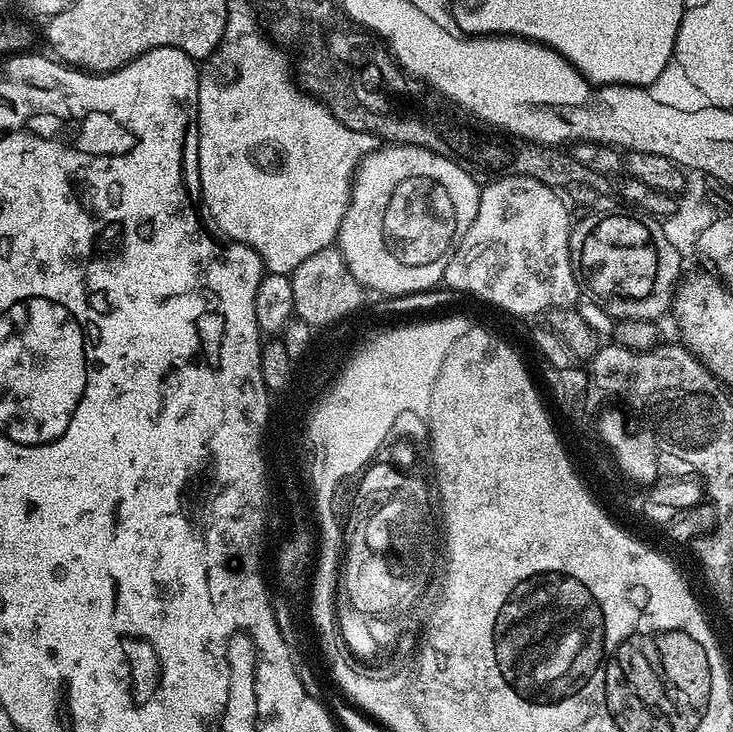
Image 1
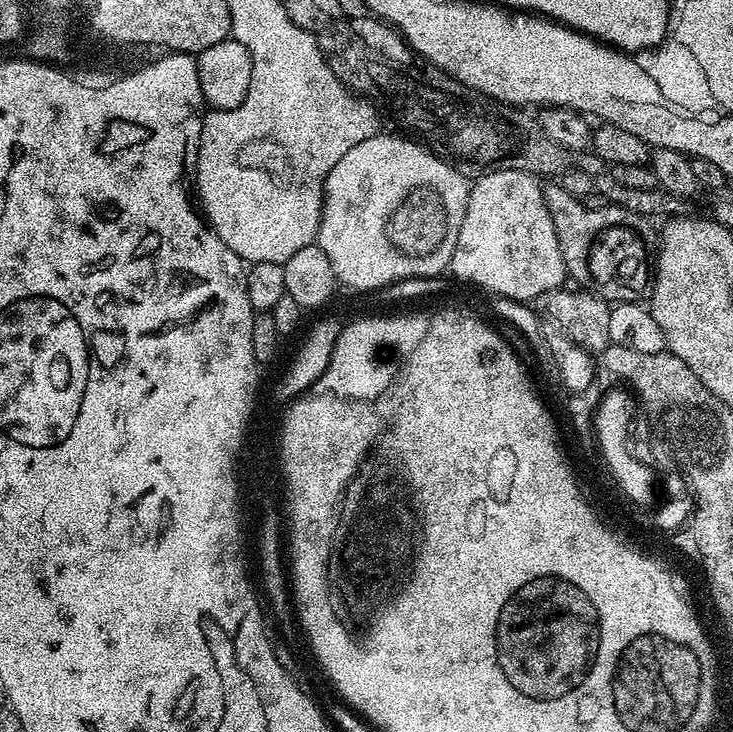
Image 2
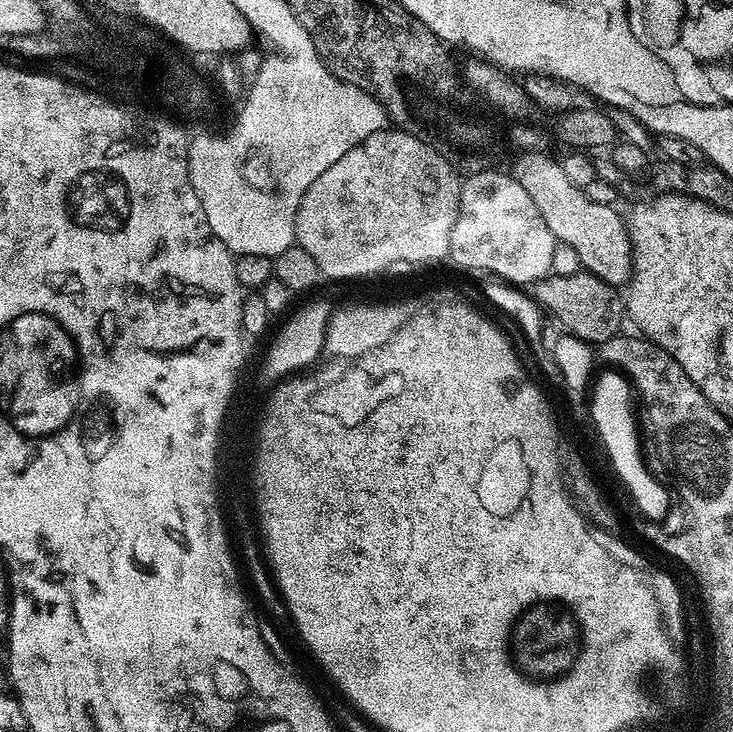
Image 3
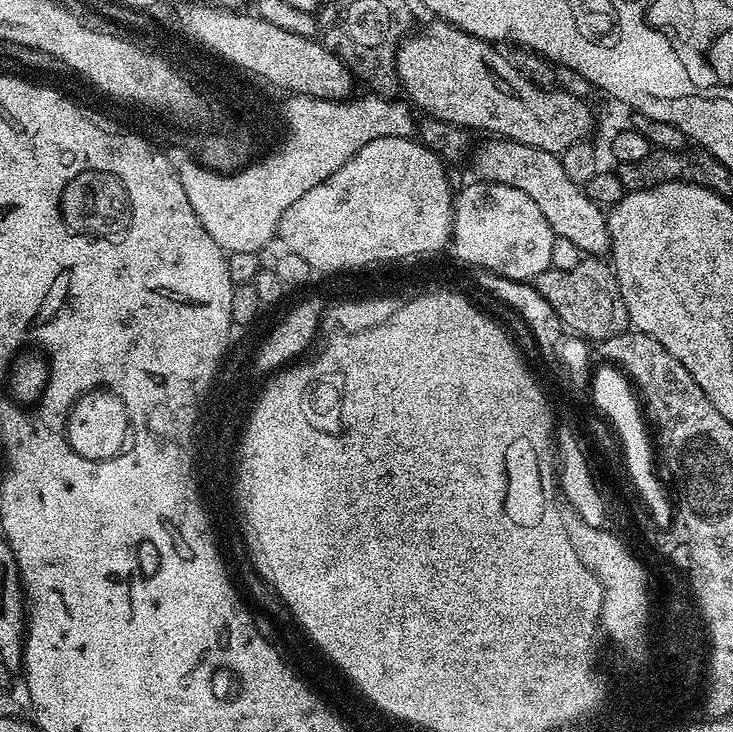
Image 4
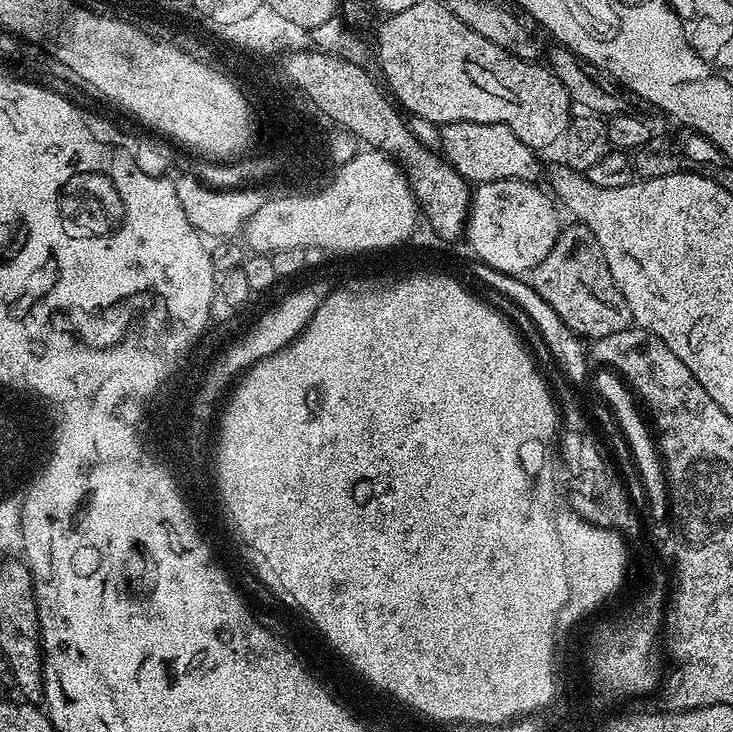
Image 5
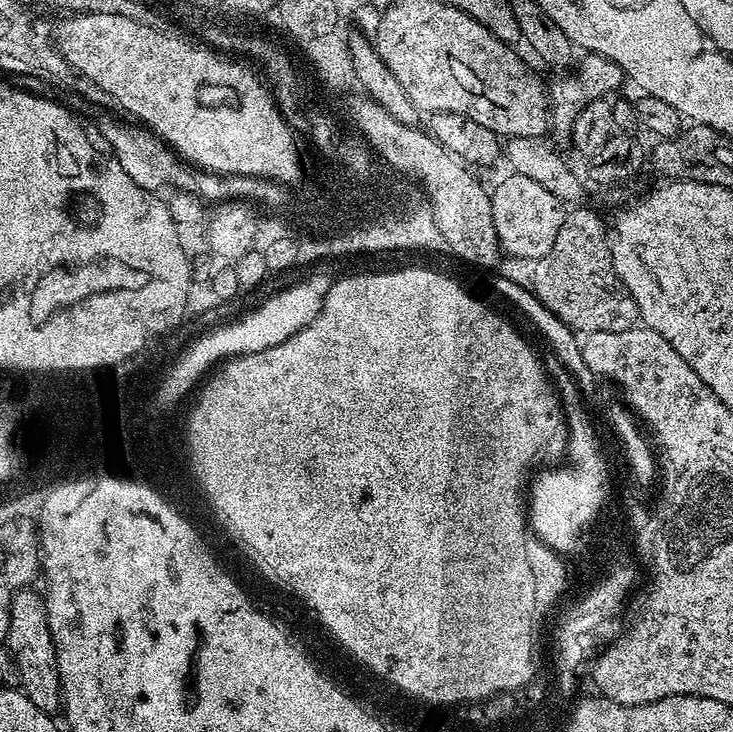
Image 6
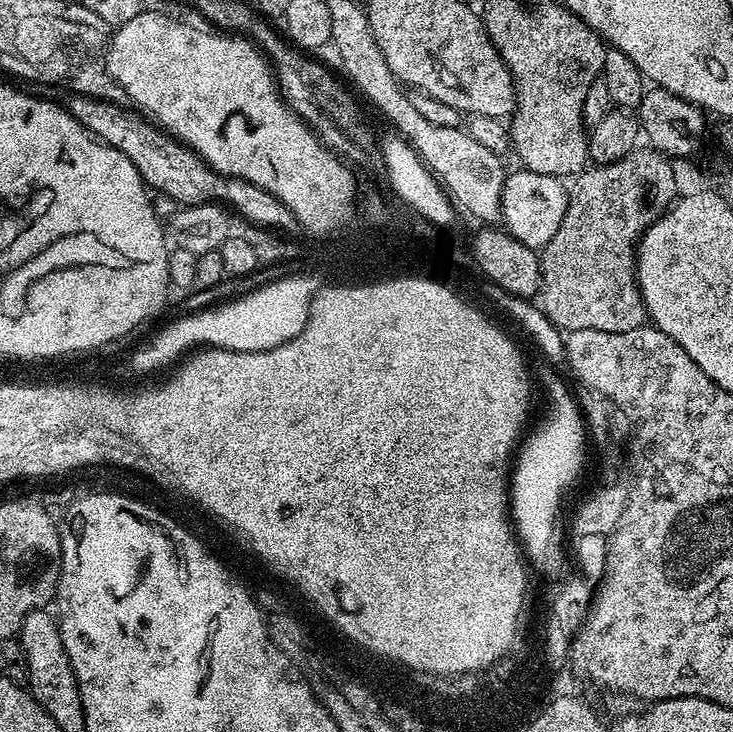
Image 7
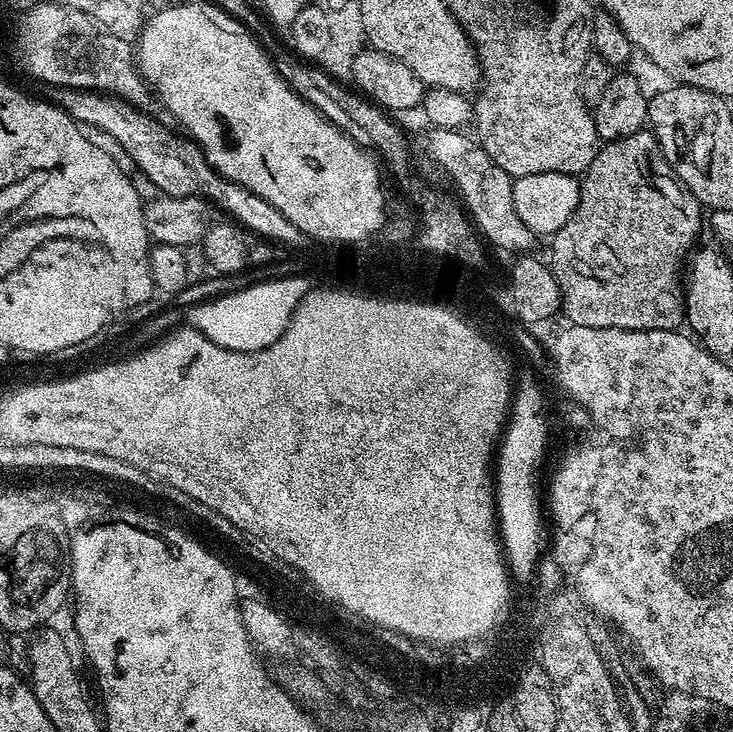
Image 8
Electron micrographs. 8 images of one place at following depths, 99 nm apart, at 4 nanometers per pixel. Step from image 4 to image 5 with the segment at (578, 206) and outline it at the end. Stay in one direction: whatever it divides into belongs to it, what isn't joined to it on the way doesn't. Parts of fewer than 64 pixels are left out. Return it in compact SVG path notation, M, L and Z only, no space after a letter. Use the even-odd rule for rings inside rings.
M450 122L439 129L440 148L456 173L469 185L498 182L499 180L539 181L540 160L537 153L514 130L504 124L483 124L482 122Z

